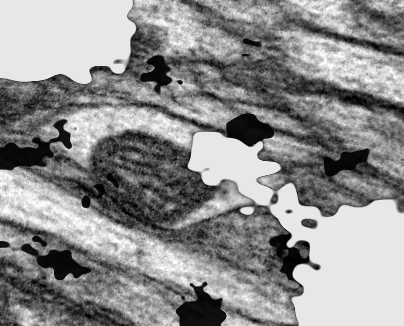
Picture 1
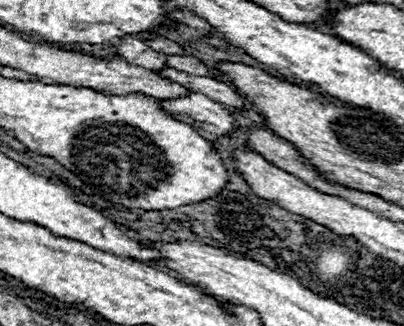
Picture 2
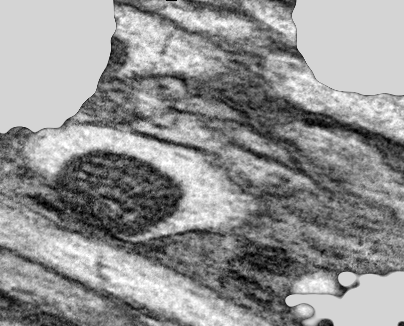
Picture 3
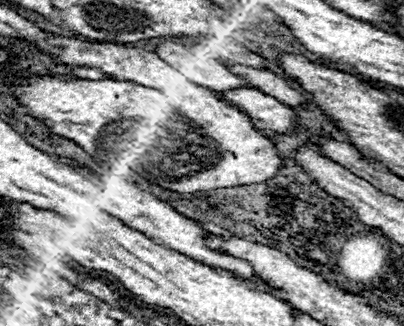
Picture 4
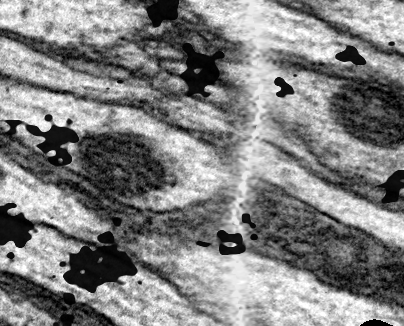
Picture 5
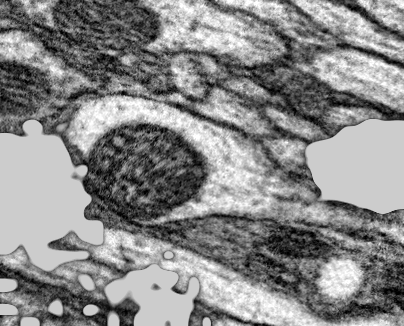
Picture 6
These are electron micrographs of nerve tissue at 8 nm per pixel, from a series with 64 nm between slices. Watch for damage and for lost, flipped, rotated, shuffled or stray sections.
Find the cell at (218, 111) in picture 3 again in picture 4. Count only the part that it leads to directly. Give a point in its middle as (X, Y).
(232, 53)

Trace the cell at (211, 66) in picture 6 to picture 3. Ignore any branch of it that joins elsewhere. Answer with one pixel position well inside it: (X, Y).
(174, 89)

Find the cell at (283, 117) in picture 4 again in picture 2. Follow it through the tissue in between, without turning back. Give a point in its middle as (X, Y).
(195, 108)

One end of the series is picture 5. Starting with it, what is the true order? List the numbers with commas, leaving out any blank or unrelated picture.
5, 2, 4, 1, 3, 6

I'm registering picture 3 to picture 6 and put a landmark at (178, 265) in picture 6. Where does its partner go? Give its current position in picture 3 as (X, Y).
(153, 284)

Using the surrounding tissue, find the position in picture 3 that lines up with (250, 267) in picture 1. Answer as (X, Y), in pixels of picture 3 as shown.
(204, 282)

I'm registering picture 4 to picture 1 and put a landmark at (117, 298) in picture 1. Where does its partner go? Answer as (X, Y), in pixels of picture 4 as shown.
(120, 261)

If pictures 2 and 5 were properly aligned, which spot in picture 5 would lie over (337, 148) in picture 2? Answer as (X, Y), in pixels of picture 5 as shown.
(343, 126)

